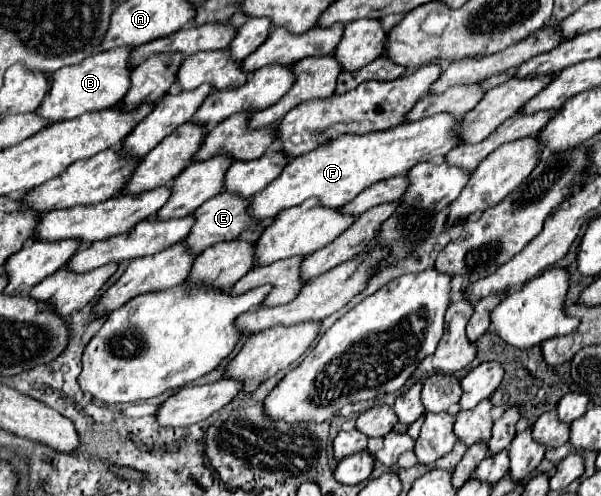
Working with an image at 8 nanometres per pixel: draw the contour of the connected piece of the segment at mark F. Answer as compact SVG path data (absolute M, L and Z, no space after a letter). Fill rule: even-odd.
M438 114L420 122L400 124L392 130L342 134L338 138L332 138L326 144L314 148L312 152L290 158L282 174L272 180L262 192L252 196L248 210L256 220L266 220L274 218L280 210L302 204L308 198L316 198L324 208L336 210L374 182L406 174L414 164L442 158L448 150L456 146L456 124L458 120L454 116Z

